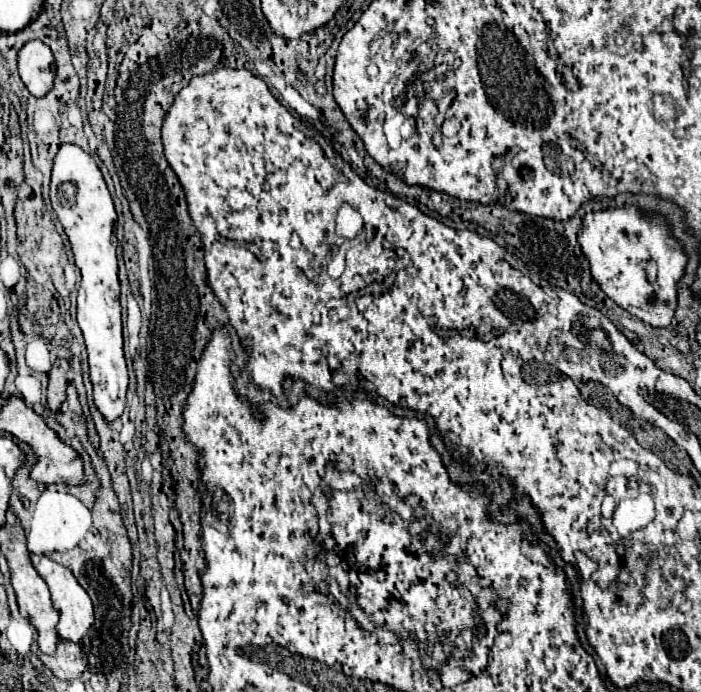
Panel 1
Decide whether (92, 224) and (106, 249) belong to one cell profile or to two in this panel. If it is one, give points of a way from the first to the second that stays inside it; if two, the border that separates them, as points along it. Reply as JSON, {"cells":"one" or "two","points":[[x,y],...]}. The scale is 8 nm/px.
{"cells":"one","points":[[98,237]]}

